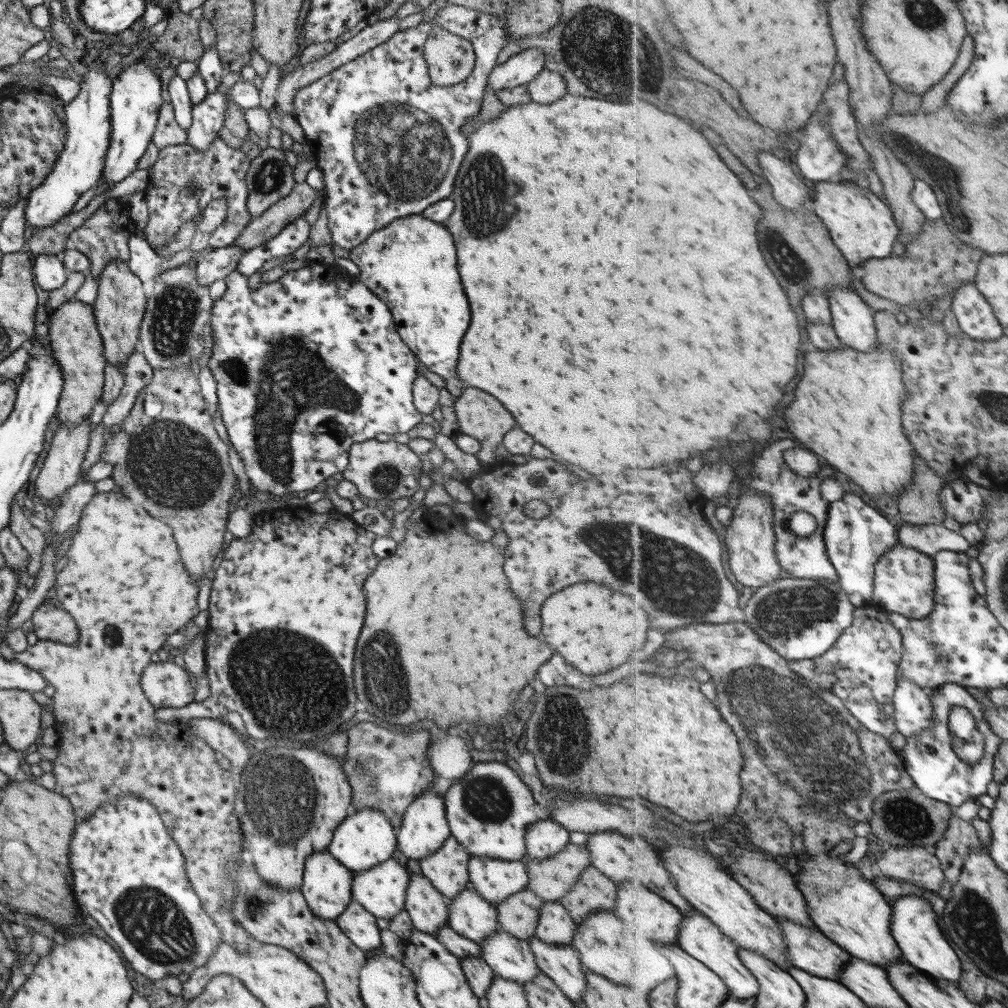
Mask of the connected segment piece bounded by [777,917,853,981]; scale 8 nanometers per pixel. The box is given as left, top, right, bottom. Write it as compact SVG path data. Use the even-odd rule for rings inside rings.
M777 918L786 938L786 956L793 966L819 975L821 978L840 981L840 970L851 960L852 954L831 940L818 927Z

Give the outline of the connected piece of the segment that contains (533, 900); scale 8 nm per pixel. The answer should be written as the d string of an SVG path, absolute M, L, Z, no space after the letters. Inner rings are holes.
M527 888L510 894L494 905L499 930L525 941L534 934L542 904L543 901Z

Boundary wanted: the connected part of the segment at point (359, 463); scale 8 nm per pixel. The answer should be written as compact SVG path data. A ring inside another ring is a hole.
M367 439L354 442L348 447L348 463L342 476L355 485L361 496L372 498L380 504L411 496L418 490L419 474L426 464L406 444L395 441L379 442Z

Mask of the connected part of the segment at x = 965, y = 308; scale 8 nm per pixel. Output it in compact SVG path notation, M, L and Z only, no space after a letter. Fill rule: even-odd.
M975 282L963 283L956 290L951 308L962 330L975 340L997 340L1005 335L991 303Z

